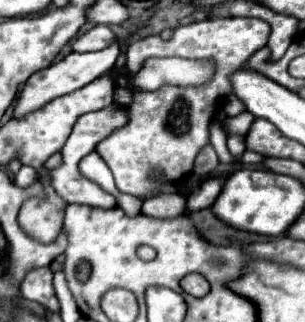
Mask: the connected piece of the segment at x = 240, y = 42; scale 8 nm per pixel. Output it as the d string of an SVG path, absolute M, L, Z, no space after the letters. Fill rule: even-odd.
M214 18L214 20L192 22L188 26L178 26L170 40L164 40L160 36L148 36L148 38L134 40L126 52L128 56L126 68L130 74L134 74L144 66L148 58L168 58L168 56L212 60L216 64L216 72L212 80L206 84L220 84L220 76L228 76L232 68L244 66L246 60L250 60L252 52L266 46L268 36L270 36L270 24L260 18L220 18L220 20Z

